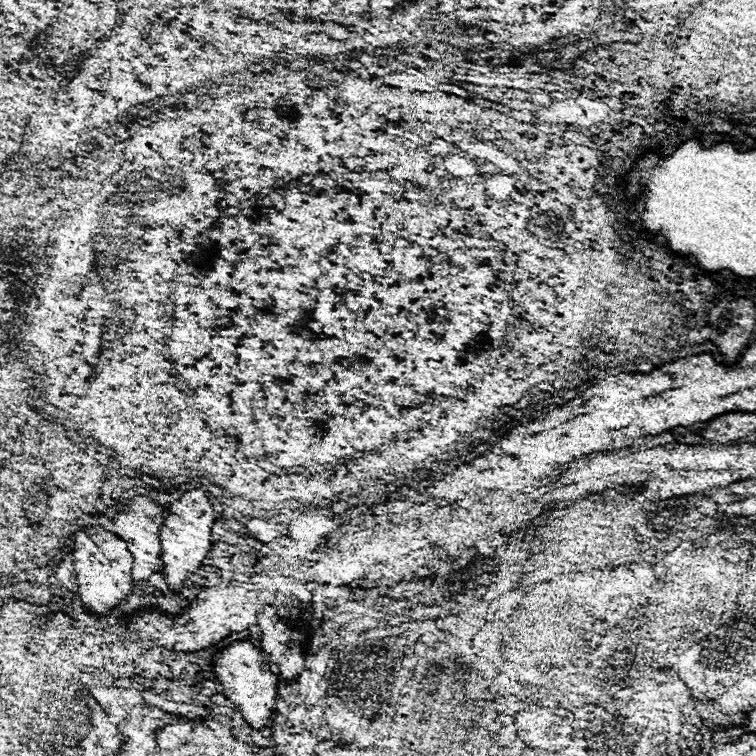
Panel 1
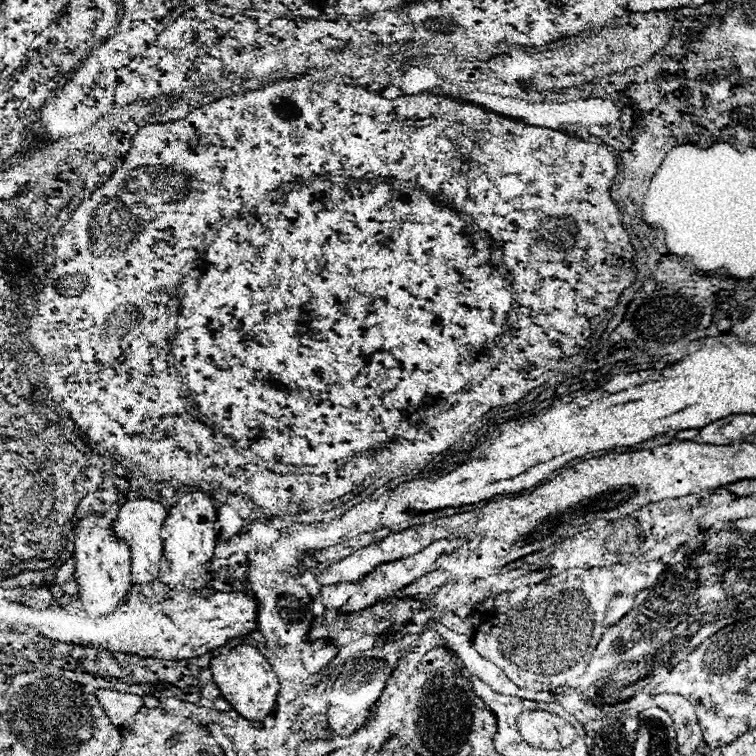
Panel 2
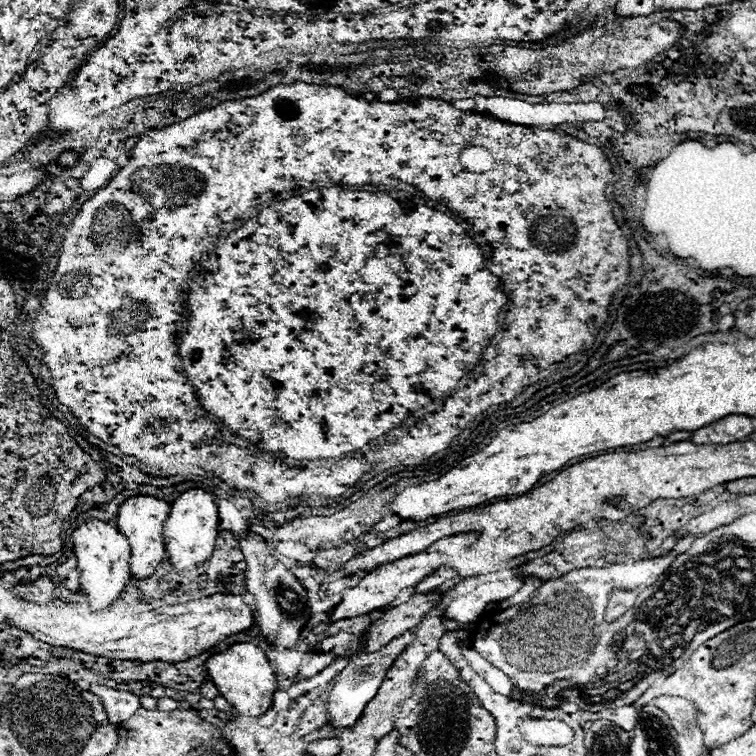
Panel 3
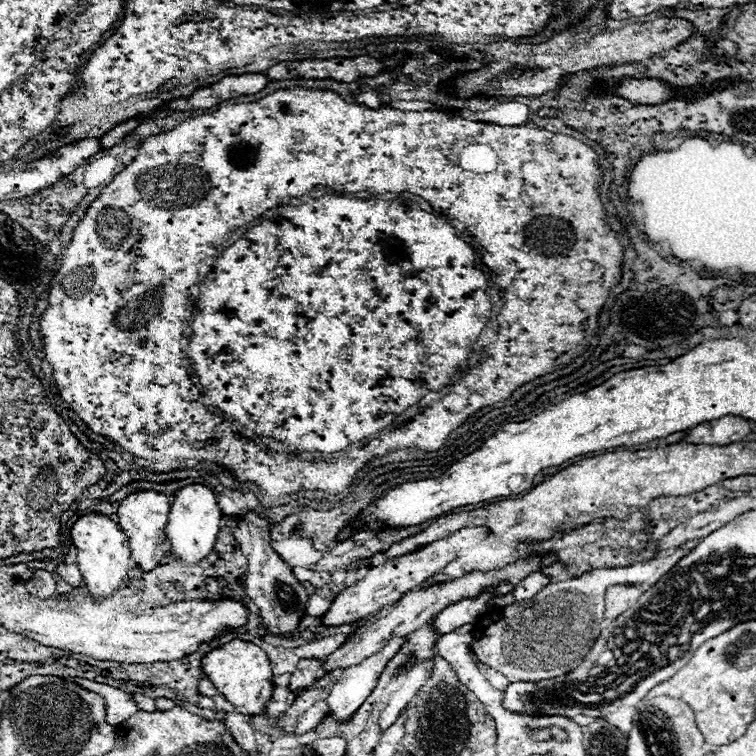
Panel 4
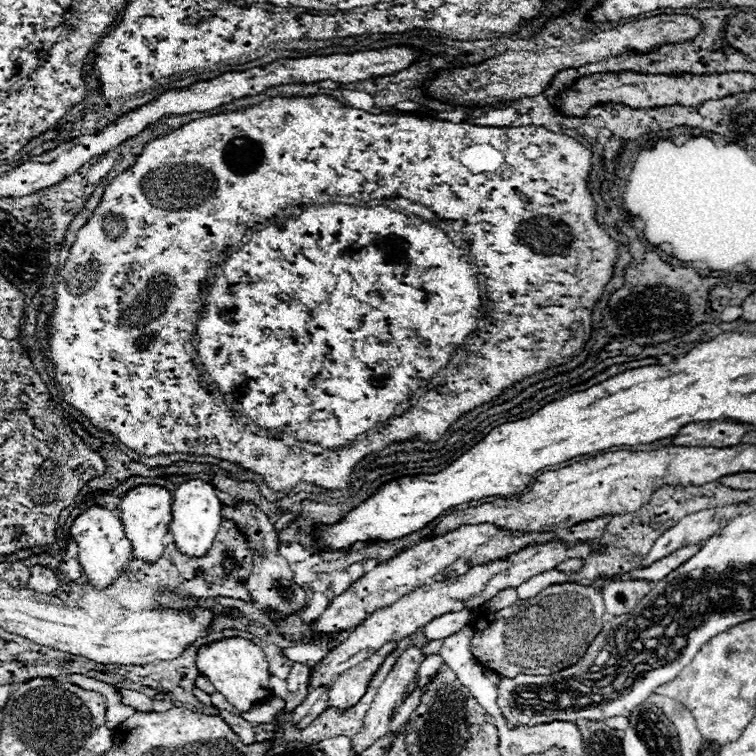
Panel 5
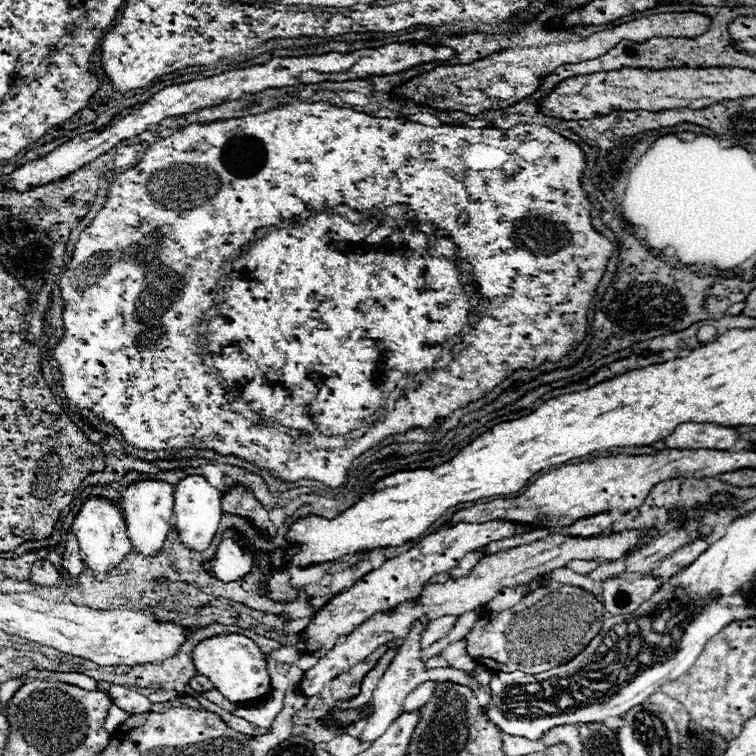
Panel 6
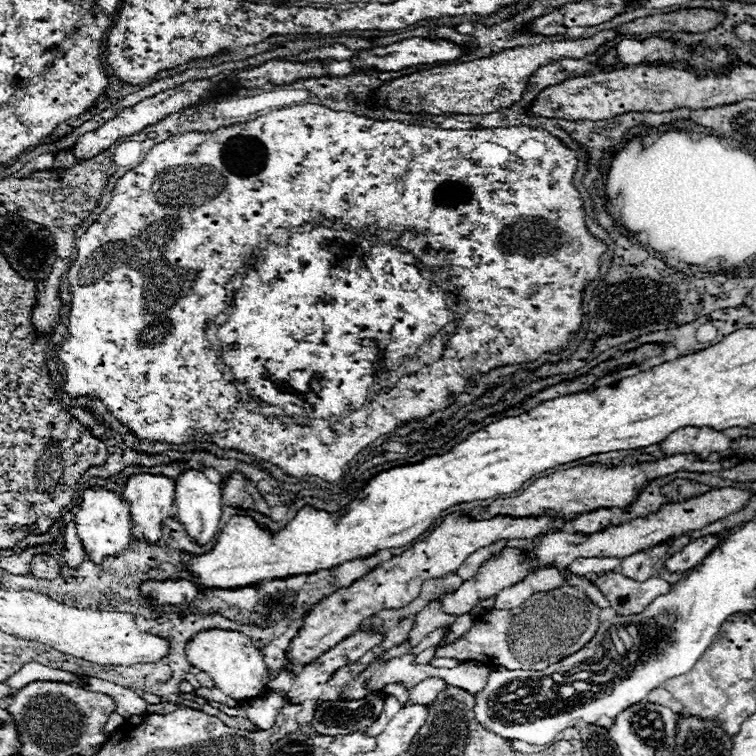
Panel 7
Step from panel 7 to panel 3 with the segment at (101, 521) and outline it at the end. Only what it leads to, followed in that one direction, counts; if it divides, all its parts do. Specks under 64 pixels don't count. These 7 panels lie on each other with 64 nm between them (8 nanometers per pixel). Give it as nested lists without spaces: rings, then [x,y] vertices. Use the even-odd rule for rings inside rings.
[[[94,518],[86,520],[72,532],[72,542],[80,574],[80,588],[90,602],[112,602],[112,592],[114,598],[116,594],[124,592],[124,586],[130,582],[130,544],[112,524]]]

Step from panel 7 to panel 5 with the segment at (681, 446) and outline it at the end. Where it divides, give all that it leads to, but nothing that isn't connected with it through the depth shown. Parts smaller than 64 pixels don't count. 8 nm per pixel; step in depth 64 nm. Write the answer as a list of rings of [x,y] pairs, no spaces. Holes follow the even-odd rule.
[[[730,418],[714,420],[714,422],[696,422],[684,426],[672,444],[680,446],[714,446],[714,448],[728,448],[740,444],[742,436],[746,434],[746,424],[734,422]]]

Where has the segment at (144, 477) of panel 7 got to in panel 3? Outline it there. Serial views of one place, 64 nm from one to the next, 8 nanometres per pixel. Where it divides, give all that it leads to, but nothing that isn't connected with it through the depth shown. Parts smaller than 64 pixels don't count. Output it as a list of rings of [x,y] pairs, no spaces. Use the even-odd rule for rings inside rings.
[[[134,496],[128,498],[116,516],[116,528],[120,534],[128,538],[131,546],[130,569],[134,578],[148,578],[154,574],[158,564],[164,556],[164,542],[162,542],[162,526],[168,518],[170,504],[164,500],[158,500],[154,496]]]

